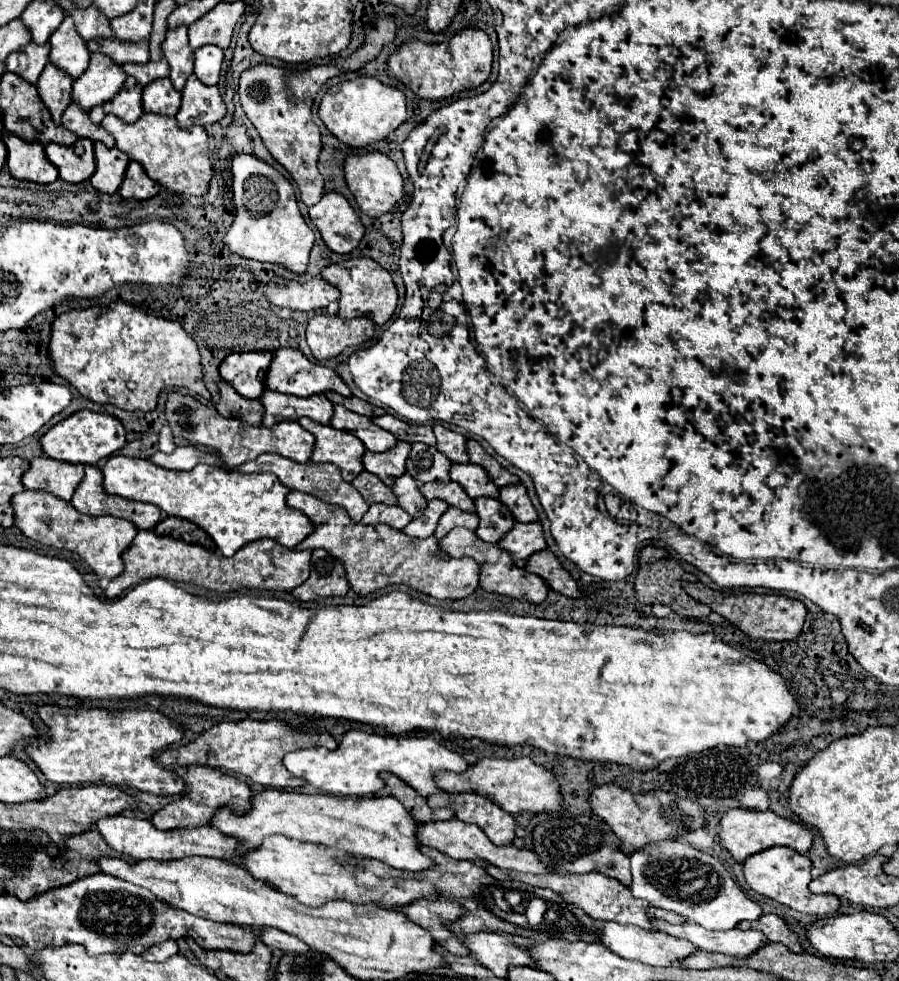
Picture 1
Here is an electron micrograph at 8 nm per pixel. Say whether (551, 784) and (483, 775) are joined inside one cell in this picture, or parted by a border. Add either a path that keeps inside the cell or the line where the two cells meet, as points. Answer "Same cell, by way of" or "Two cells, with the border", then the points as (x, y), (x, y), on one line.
Same cell, by way of (519, 774)

